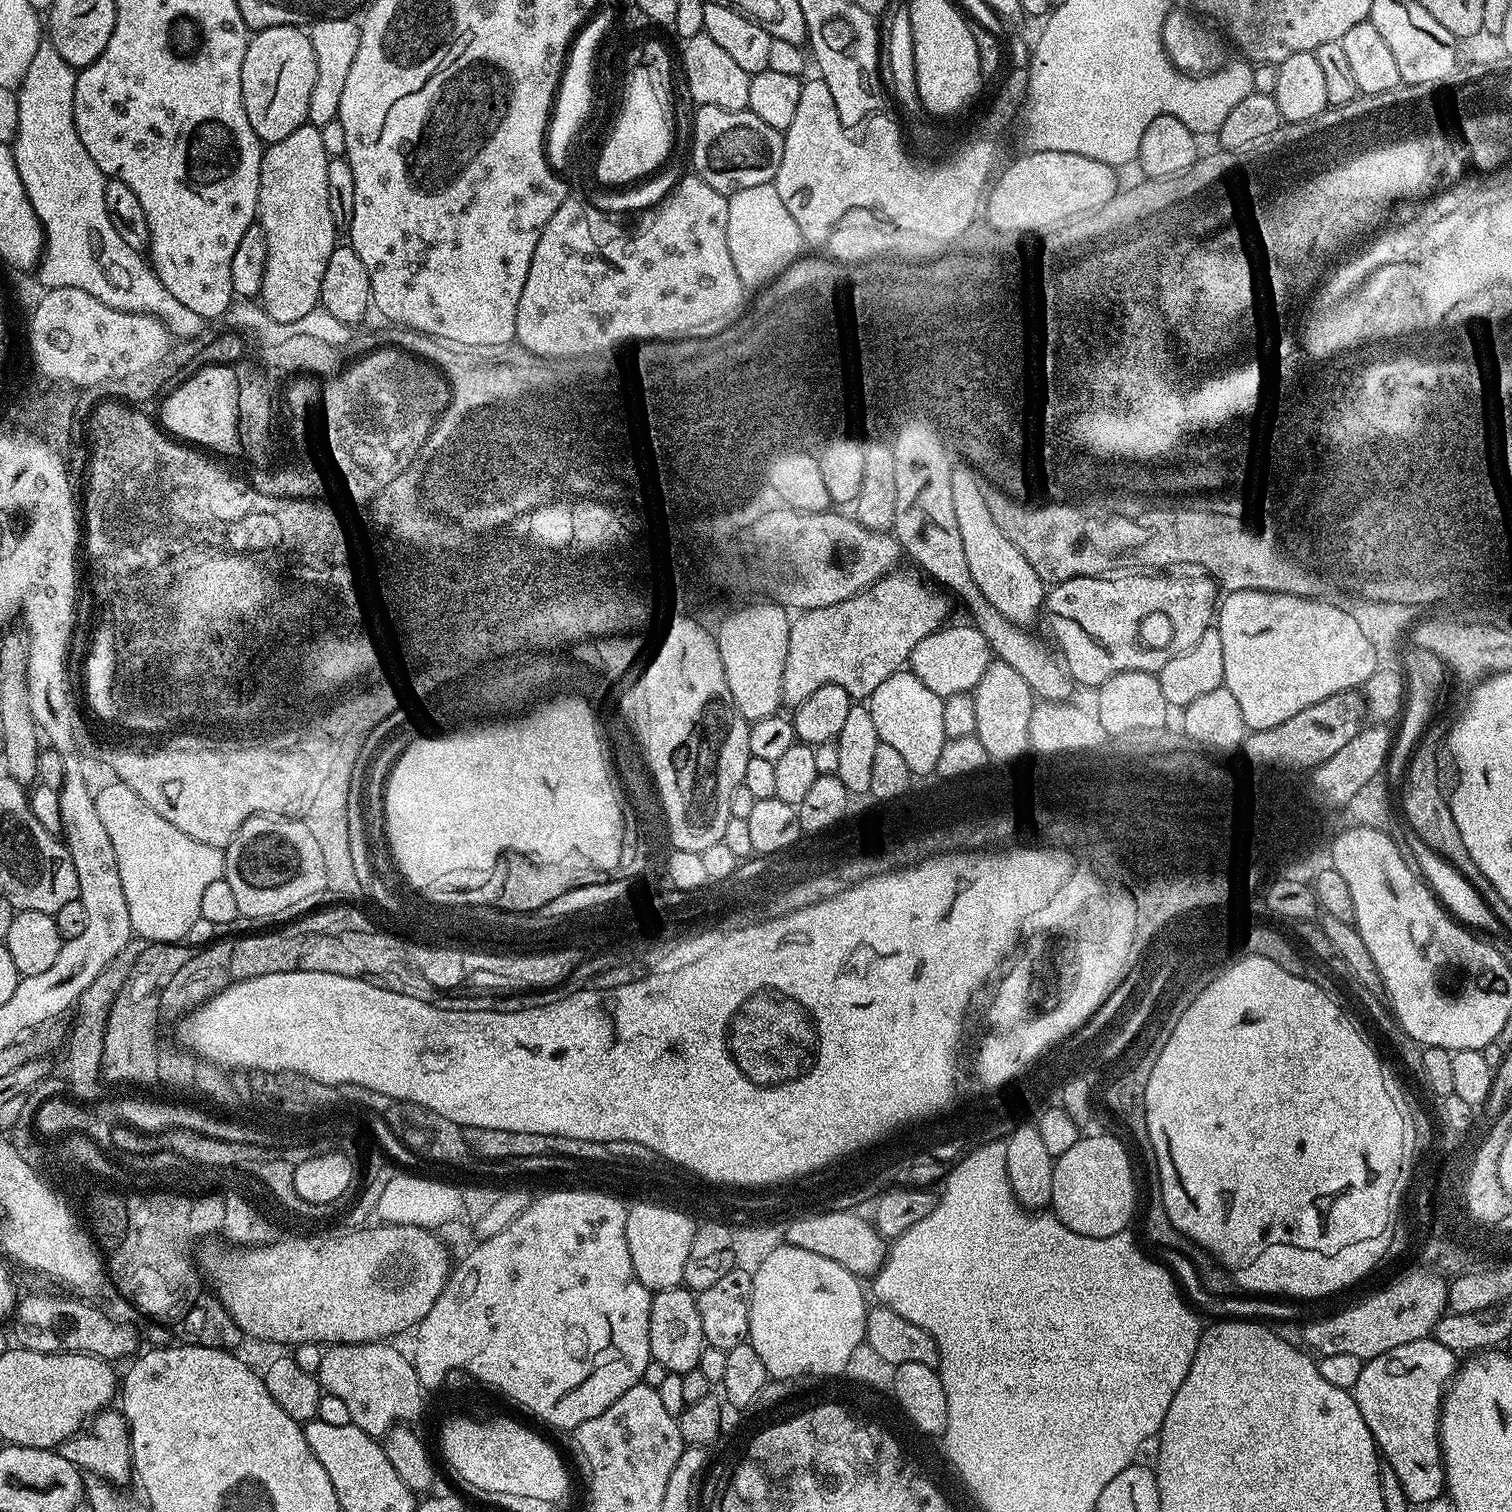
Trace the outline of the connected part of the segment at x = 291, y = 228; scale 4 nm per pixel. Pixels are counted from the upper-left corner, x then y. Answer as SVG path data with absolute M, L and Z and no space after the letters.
M307 122L294 130L290 138L282 138L282 142L267 145L260 157L256 214L258 226L264 231L266 238L266 266L262 274L258 303L267 316L274 318L274 322L298 322L298 318L310 314L310 310L314 310L320 303L322 274L326 274L326 262L330 262L330 254L338 246L338 229L330 218L326 190L326 166L329 159L322 146L320 130Z

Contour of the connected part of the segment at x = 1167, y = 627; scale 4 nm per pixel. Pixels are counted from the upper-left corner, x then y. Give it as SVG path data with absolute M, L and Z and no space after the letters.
M1116 574L1094 577L1074 577L1053 583L1047 589L1042 621L1060 647L1062 664L1077 685L1085 684L1099 689L1112 676L1120 672L1159 673L1170 658L1178 658L1190 650L1209 628L1217 603L1218 588L1207 575L1196 574L1193 580L1179 580L1172 574Z

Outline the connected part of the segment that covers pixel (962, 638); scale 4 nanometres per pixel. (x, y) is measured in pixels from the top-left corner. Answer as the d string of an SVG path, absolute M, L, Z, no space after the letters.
M971 623L945 626L932 632L910 654L908 664L910 671L920 679L934 694L950 697L963 692L971 693L978 686L979 679L986 672L989 663L994 659L986 638Z

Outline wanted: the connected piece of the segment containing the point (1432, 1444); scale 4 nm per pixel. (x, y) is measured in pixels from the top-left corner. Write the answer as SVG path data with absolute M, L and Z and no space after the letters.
M1429 1338L1406 1342L1406 1346L1394 1346L1394 1350L1386 1350L1386 1354L1365 1360L1362 1375L1350 1389L1358 1410L1362 1410L1362 1419L1366 1426L1370 1426L1370 1434L1383 1461L1394 1470L1394 1474L1398 1474L1398 1482L1402 1482L1402 1490L1413 1506L1428 1504L1439 1496L1443 1497L1446 1492L1444 1455L1440 1453L1440 1408L1444 1405L1444 1393L1457 1371L1457 1353L1446 1350L1446 1346L1435 1338Z

